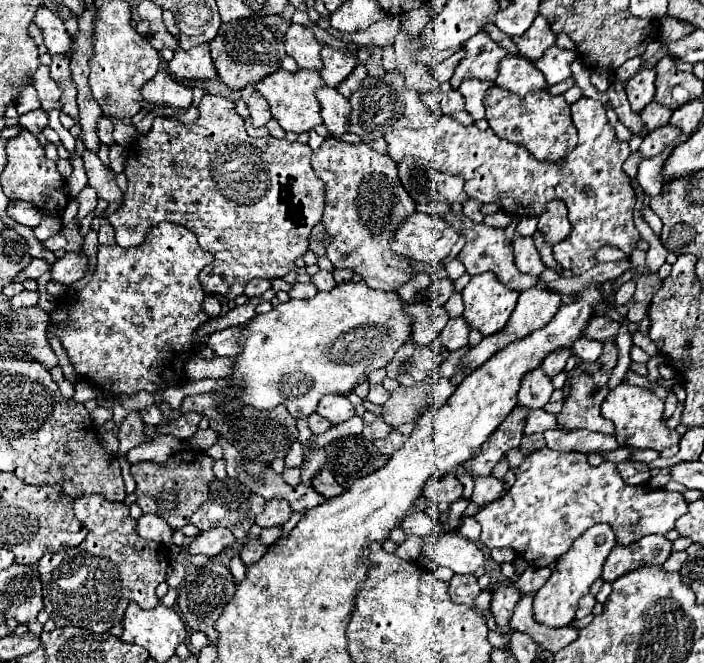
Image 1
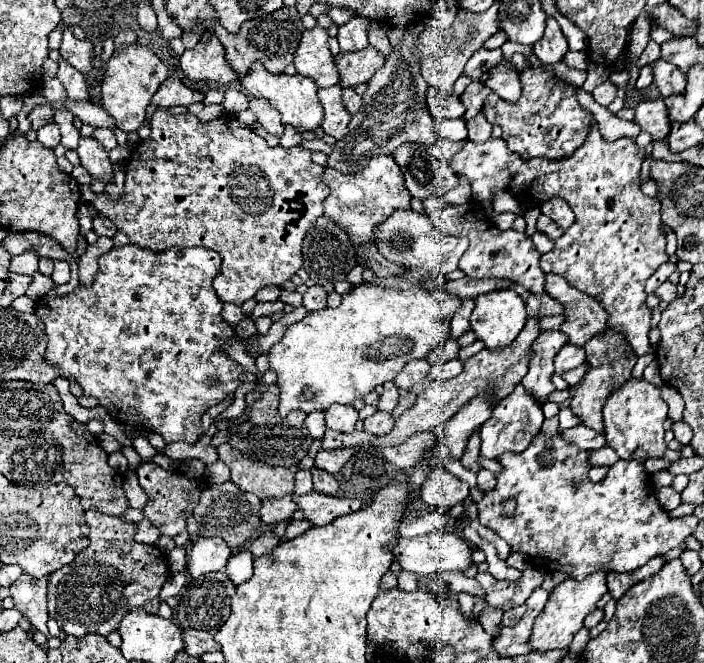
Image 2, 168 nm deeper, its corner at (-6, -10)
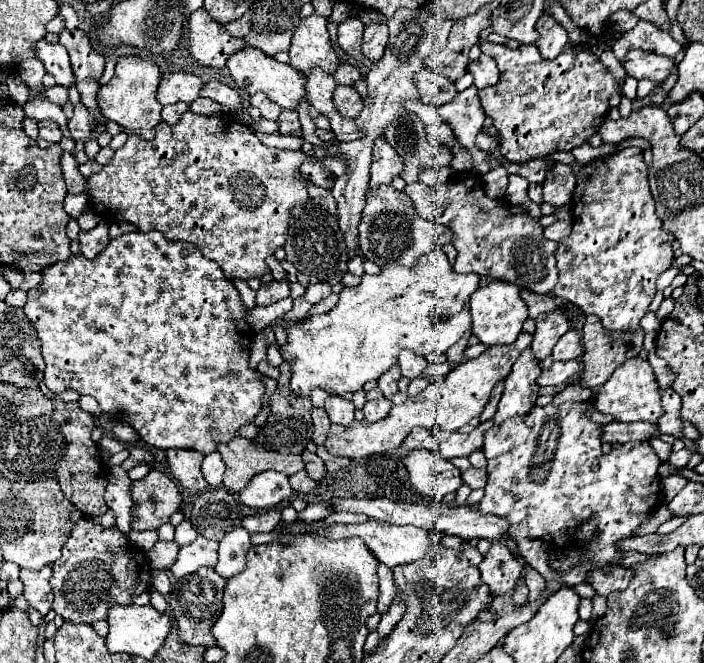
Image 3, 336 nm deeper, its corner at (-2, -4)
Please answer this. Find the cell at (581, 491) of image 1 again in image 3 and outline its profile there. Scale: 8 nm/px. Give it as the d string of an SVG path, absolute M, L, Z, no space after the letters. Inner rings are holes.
M570 400L560 406L536 406L526 418L508 418L502 424L494 424L484 432L484 454L488 458L488 484L486 494L478 508L504 516L512 526L508 536L512 540L538 538L548 542L552 548L572 548L576 530L596 518L598 536L582 546L582 562L594 560L594 568L610 566L622 552L614 546L622 538L632 538L632 530L648 520L658 506L658 466L660 460L648 442L630 442L612 448L608 454L602 452L600 432L603 424L588 418L590 400Z

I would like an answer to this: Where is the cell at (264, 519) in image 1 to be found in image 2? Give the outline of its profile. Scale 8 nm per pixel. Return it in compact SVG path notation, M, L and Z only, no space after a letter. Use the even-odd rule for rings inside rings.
M284 496L284 498L268 498L268 500L262 500L260 518L262 518L264 524L290 522L294 510L296 510L296 504L292 502L292 496Z

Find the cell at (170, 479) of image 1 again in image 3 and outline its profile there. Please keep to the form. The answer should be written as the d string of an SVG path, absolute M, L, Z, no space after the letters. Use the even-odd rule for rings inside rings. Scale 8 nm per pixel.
M154 468L146 474L146 478L132 482L130 486L132 496L132 530L158 530L162 524L168 522L168 518L180 508L182 494L174 480L170 480L162 470Z

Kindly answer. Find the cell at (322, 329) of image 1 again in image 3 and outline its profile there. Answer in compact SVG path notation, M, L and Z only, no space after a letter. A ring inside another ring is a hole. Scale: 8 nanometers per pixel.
M434 250L422 256L416 268L388 266L380 276L362 276L362 284L356 288L344 288L340 292L338 304L322 316L306 318L288 330L288 344L280 346L282 358L292 364L290 388L296 396L308 396L310 390L322 388L328 394L344 394L362 390L370 380L378 380L390 366L398 362L400 350L408 348L420 356L432 352L444 354L452 344L456 344L466 330L470 330L472 320L468 312L470 294L480 286L478 274L456 274L442 250Z

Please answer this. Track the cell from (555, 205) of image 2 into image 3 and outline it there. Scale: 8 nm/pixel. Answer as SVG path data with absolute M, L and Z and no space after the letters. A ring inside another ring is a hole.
M554 164L554 170L548 170L546 180L542 182L544 188L544 202L560 208L572 200L572 192L576 186L574 172L568 164Z

